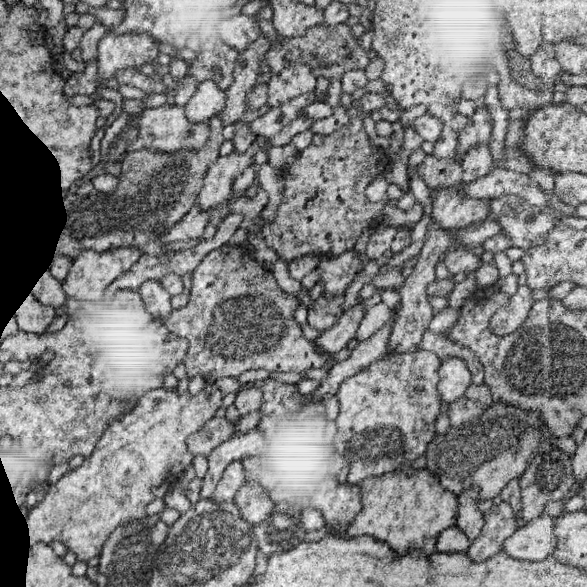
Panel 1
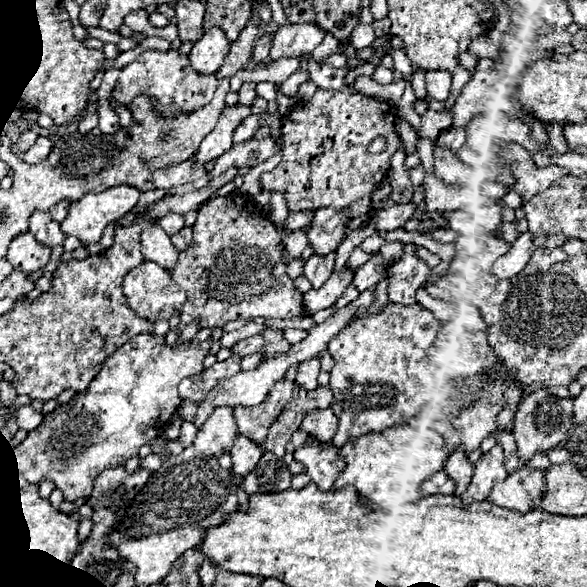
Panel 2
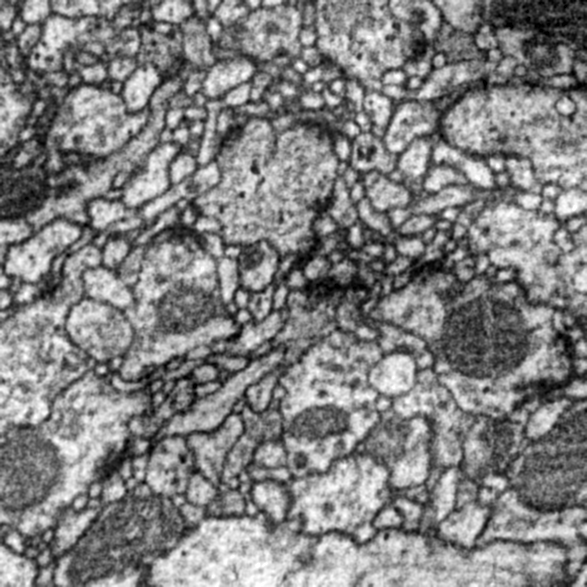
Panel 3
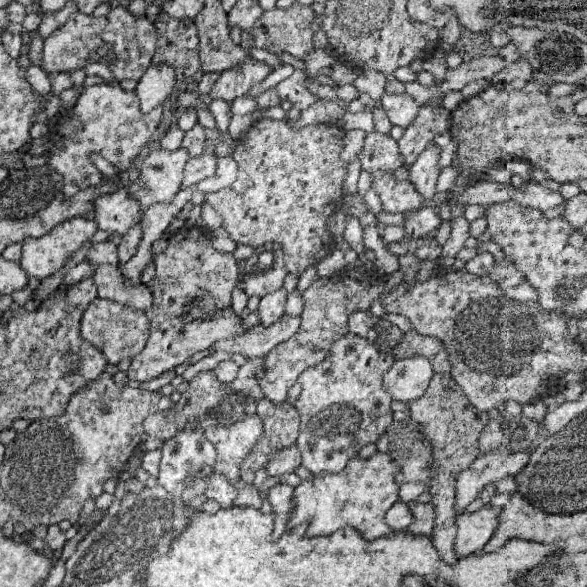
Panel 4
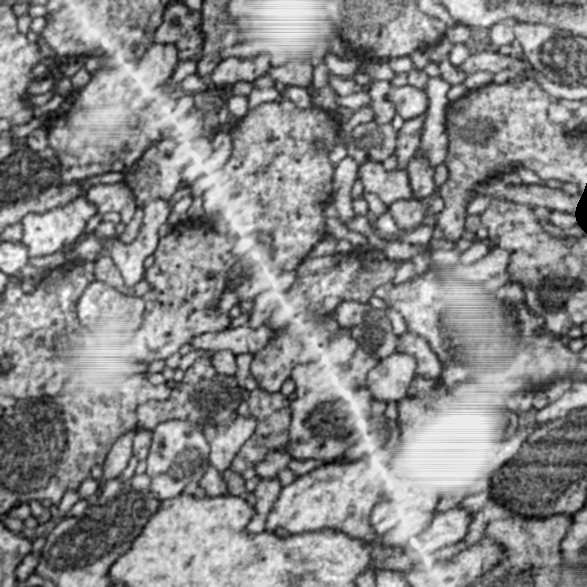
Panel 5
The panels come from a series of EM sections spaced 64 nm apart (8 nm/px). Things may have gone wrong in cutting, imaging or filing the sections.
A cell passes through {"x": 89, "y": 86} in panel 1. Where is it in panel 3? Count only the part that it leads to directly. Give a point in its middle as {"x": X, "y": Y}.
{"x": 30, "y": 36}

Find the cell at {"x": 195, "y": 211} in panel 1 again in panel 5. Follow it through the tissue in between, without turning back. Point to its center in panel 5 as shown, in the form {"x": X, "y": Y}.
{"x": 108, "y": 199}

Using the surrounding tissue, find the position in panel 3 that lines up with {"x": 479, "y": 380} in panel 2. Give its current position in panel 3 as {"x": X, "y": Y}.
{"x": 426, "y": 413}

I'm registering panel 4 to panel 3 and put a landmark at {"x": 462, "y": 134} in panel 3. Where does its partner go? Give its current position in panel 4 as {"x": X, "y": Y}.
{"x": 479, "y": 133}

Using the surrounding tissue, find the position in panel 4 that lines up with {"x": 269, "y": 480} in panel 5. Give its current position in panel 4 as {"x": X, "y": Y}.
{"x": 282, "y": 486}

